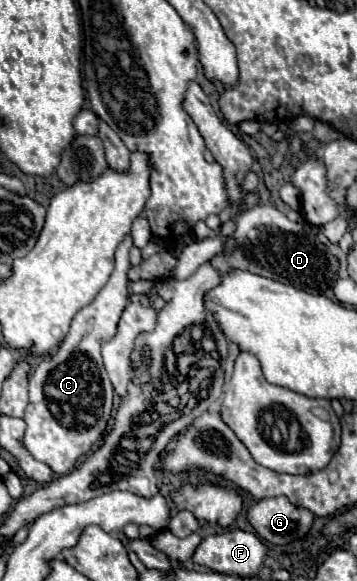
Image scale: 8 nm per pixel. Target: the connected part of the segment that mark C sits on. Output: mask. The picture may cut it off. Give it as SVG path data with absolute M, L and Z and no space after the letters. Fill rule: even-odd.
M125 236L125 240L117 246L117 252L115 252L115 270L109 278L109 282L101 288L101 292L95 296L95 300L81 308L79 316L75 320L79 322L73 322L67 338L61 342L59 350L49 358L49 360L43 360L35 370L33 374L29 376L29 406L25 410L25 446L27 450L31 452L31 456L39 462L45 462L57 476L63 476L63 474L69 474L71 470L75 470L77 462L81 458L85 458L93 446L99 446L101 444L101 438L105 434L105 428L107 428L107 422L111 418L111 408L113 408L113 388L111 388L111 382L107 378L107 372L103 368L103 362L101 362L101 344L105 340L111 340L115 336L115 330L117 330L117 324L119 324L119 318L127 306L127 298L129 298L129 248L133 246L131 242L131 236Z

